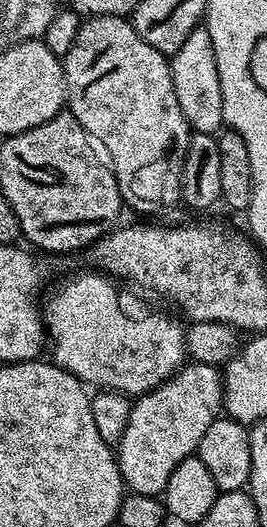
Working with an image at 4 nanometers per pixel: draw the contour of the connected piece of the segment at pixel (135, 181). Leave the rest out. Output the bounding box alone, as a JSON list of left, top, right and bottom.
[61,16,189,212]

